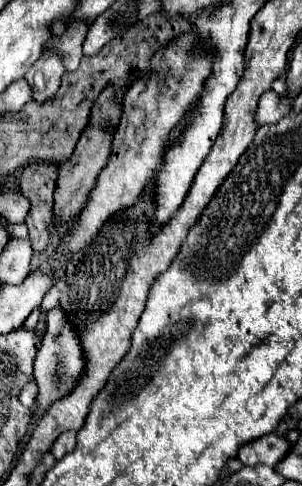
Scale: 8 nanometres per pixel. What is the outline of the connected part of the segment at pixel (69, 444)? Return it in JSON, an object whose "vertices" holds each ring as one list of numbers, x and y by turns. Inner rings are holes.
{"vertices":[[67,431,57,437,57,441,51,447,51,453,55,455,55,459,61,459,63,455,67,455,75,449,75,437,77,437,77,431]]}

